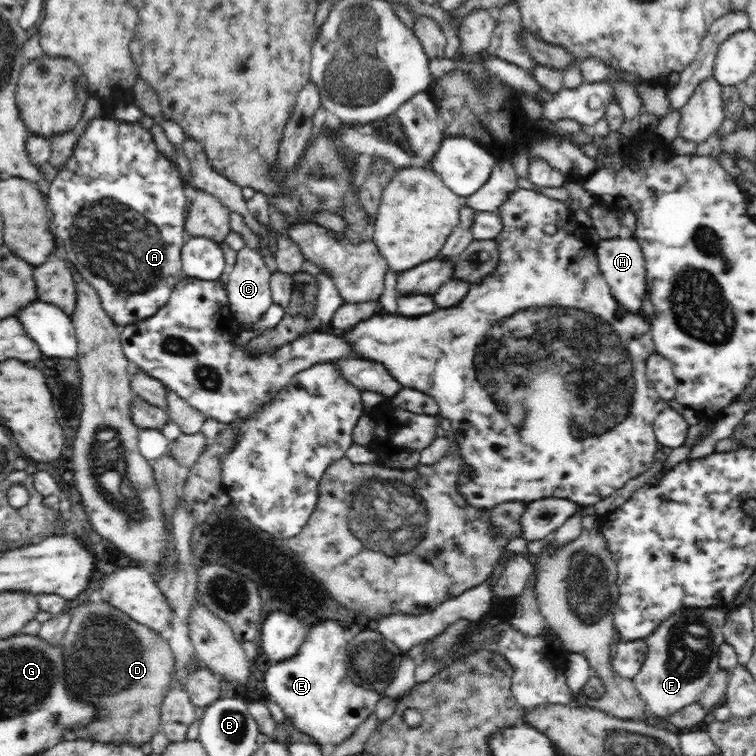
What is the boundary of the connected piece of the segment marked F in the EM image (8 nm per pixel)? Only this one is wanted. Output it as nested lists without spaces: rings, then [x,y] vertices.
[[[719,607],[681,608],[657,626],[652,634],[645,638],[646,655],[638,674],[633,678],[640,698],[646,703],[648,713],[654,716],[656,723],[667,721],[675,712],[689,704],[696,703],[702,691],[708,686],[712,674],[718,672],[719,650],[723,644],[723,624],[726,624],[728,612]]]

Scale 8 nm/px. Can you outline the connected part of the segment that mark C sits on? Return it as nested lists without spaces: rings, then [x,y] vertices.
[[[247,248],[238,251],[234,269],[229,274],[227,297],[232,314],[241,327],[256,326],[270,305],[274,303],[269,285],[270,276],[271,272],[266,267],[264,259],[256,254],[256,251]]]

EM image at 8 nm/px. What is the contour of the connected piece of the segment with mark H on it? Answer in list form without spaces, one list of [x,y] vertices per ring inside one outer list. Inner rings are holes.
[[[632,236],[605,239],[597,244],[596,252],[599,269],[604,275],[607,286],[610,287],[612,297],[616,302],[620,302],[619,305],[624,311],[638,314],[647,288],[645,260],[639,243]]]

